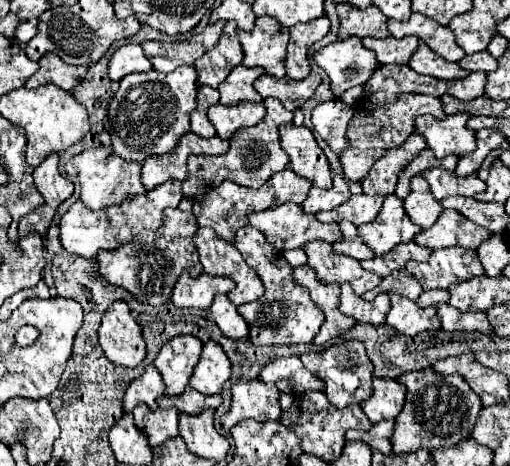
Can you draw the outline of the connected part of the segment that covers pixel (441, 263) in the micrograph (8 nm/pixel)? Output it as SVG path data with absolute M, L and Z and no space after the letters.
M466 247L436 249L424 263L408 261L406 269L420 281L424 289L448 289L448 285L454 281L484 275L478 253Z

